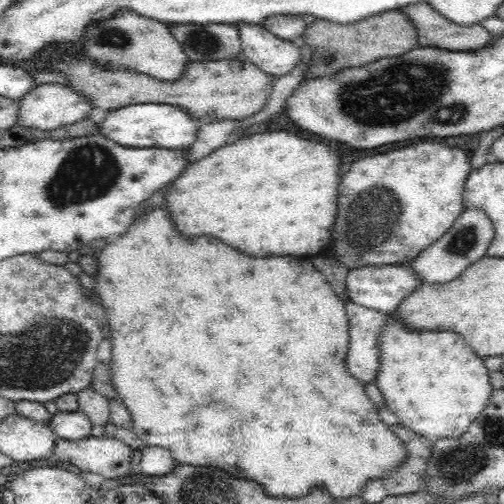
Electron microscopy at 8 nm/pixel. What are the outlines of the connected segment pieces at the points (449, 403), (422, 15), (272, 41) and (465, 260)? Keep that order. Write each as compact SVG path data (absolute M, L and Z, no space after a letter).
M393 314L387 316L384 335L380 339L377 380L374 380L386 401L385 407L398 417L399 424L429 440L458 438L489 407L493 389L484 358L476 355L462 336L454 332L411 332L400 327Z
M427 1L401 8L417 27L419 46L466 52L484 48L496 38L481 23L462 26L436 12Z
M240 23L236 27L241 33L241 52L273 78L290 73L301 62L298 43L274 36L263 25Z
M466 206L463 211L459 213L458 218L452 223L452 226L450 226L446 234L442 234L434 244L430 244L428 248L425 248L424 251L417 255L417 258L414 259L412 263L400 266L412 268L415 271L415 274L419 275L421 284L452 282L452 280L458 279L462 275L462 272L465 272L469 267L473 266L478 259L484 259L486 257L486 252L489 250L490 244L493 244L493 238L493 221L486 215L486 212L481 208Z

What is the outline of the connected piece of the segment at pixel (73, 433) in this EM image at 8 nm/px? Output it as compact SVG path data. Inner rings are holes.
M78 411L70 413L58 412L52 416L48 425L52 433L58 438L73 441L90 436L93 426L90 419Z

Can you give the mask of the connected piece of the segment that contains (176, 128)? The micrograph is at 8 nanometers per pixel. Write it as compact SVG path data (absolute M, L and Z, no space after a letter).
M148 103L108 111L104 119L96 124L96 132L123 147L181 149L194 144L198 127L197 120L191 119L181 108Z

